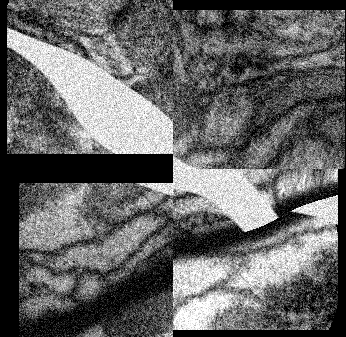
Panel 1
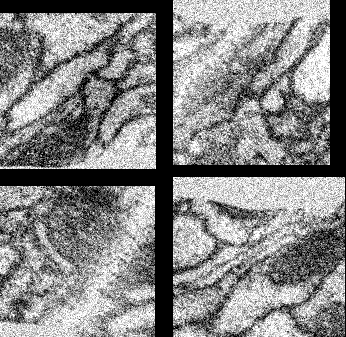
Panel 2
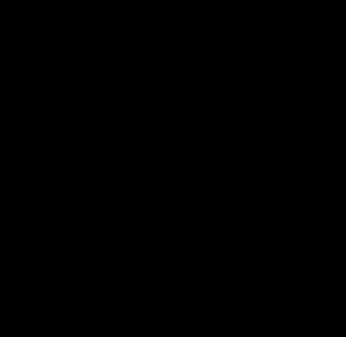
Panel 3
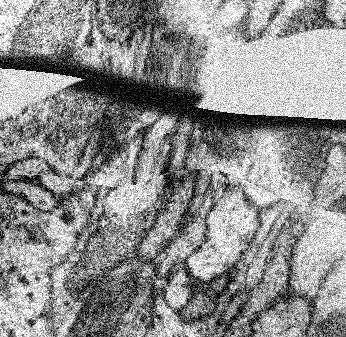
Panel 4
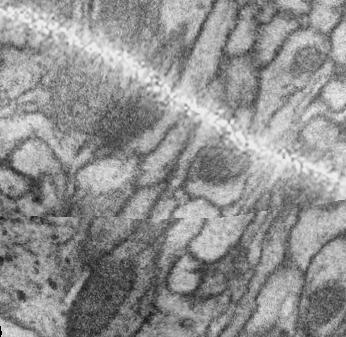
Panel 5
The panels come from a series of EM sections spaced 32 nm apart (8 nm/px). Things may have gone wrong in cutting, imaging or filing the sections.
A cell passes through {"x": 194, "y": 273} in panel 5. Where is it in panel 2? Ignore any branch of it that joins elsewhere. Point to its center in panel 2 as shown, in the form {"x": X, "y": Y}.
{"x": 275, "y": 97}

